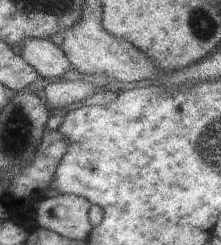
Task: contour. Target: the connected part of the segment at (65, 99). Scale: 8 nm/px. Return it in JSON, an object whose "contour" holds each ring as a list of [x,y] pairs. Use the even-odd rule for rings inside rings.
{"contour":[[[56,79],[56,82],[48,84],[42,94],[46,108],[49,111],[65,106],[70,106],[74,102],[80,102],[84,98],[94,94],[99,89],[90,82],[67,81],[66,79]]]}

